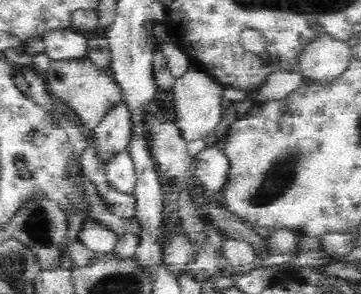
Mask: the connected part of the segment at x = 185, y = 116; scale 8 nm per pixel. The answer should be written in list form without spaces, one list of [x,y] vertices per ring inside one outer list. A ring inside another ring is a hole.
[[[191,65],[187,73],[179,77],[172,91],[174,124],[185,141],[205,139],[207,135],[224,128],[229,118],[222,108],[222,87],[211,76],[199,71],[197,66]]]

